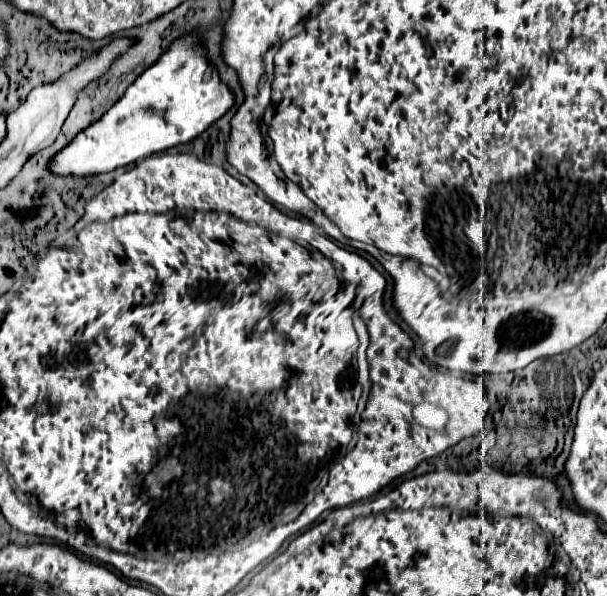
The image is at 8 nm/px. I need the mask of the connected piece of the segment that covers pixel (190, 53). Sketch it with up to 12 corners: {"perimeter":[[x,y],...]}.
{"perimeter":[[184,35],[52,159],[96,175],[192,141],[234,95]]}

